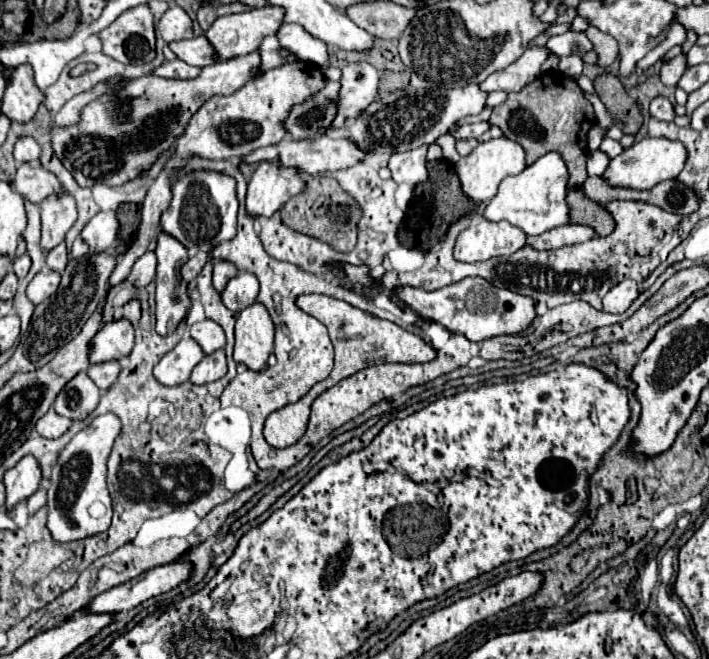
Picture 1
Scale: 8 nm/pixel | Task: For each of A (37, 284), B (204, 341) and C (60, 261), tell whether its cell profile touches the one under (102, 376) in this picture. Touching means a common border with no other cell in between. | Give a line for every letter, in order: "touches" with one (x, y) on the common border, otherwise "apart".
A: apart
B: apart
C: apart

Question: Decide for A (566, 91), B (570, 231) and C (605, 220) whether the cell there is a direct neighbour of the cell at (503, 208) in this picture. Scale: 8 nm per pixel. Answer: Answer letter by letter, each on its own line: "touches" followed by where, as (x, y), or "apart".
A: touches (564, 161)
B: touches (549, 229)
C: touches (568, 205)

